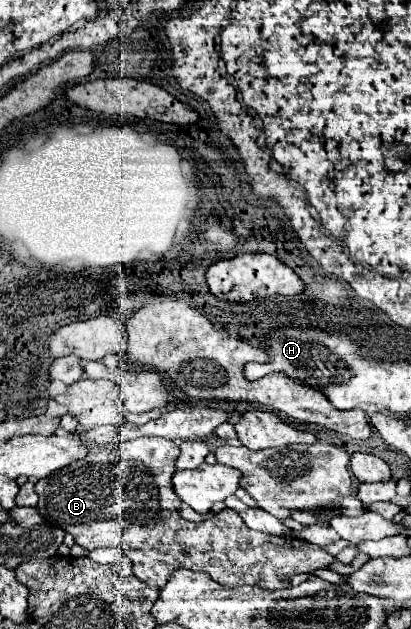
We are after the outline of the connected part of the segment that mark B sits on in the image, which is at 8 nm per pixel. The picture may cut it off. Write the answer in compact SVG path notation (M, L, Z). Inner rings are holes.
M137 438L115 446L89 446L89 454L81 458L81 462L65 466L65 470L55 470L53 474L49 474L49 478L41 478L35 484L35 492L39 496L37 510L47 522L61 526L61 530L69 532L75 538L75 544L87 550L107 548L107 546L123 550L133 562L133 576L145 582L147 586L155 588L163 588L165 580L169 578L169 572L175 568L207 572L215 582L227 586L257 584L261 588L271 588L271 590L287 588L289 580L295 574L327 568L331 562L335 562L335 558L327 554L323 548L307 544L303 540L291 536L267 536L263 532L249 530L241 520L241 516L231 508L225 508L223 512L207 518L207 522L195 524L181 520L177 512L181 500L177 498L171 484L177 456L179 456L177 442L165 438Z

